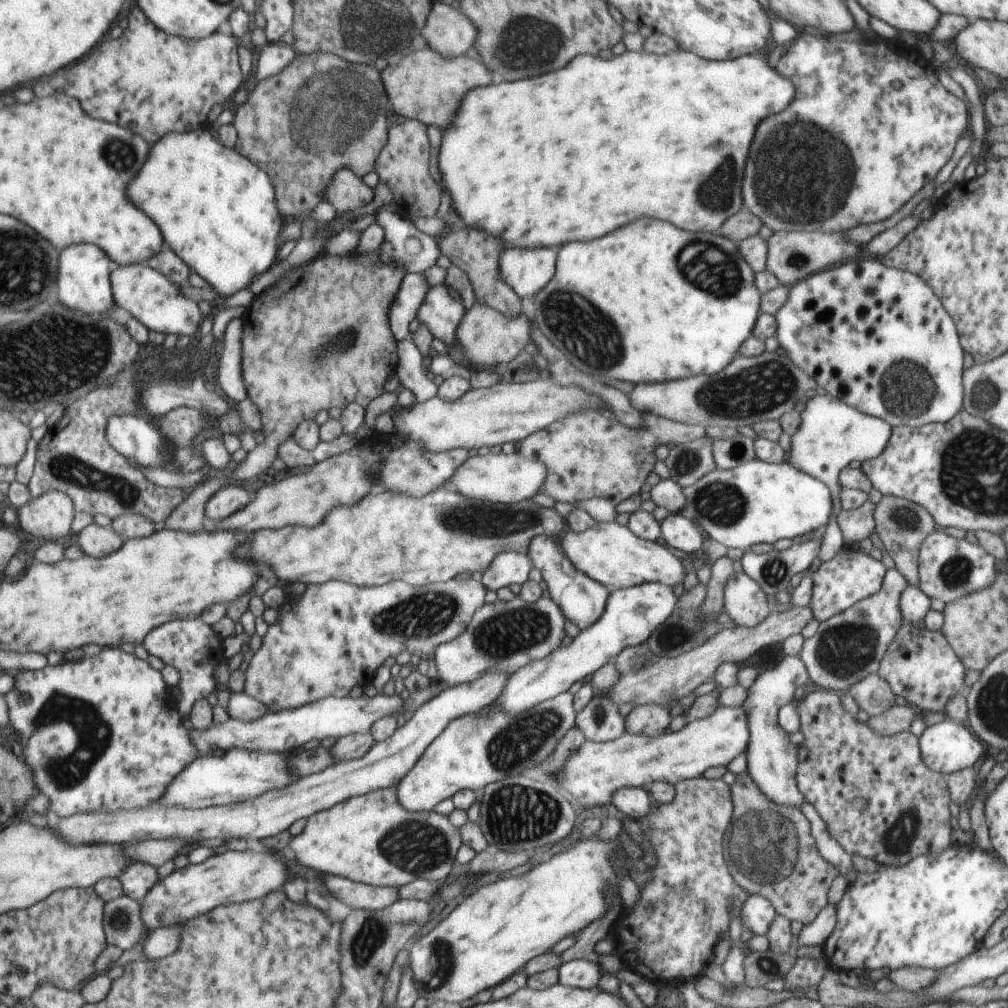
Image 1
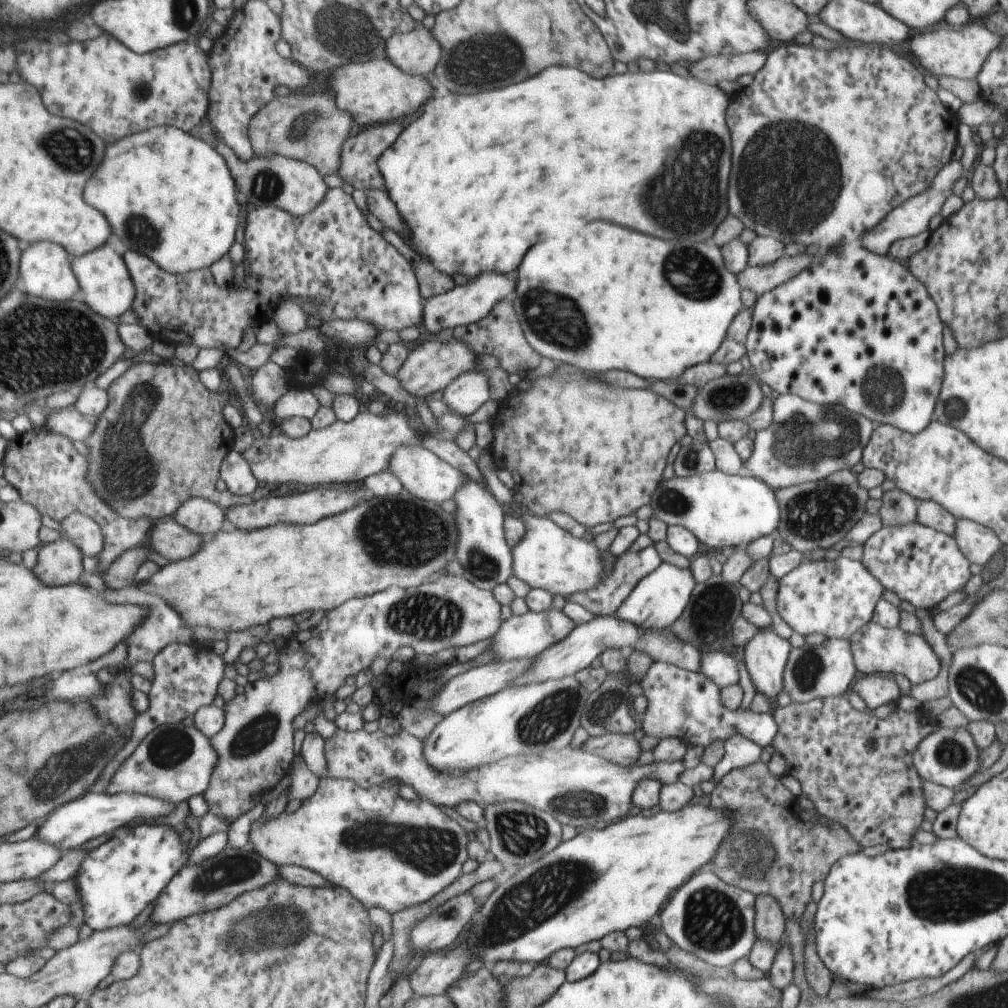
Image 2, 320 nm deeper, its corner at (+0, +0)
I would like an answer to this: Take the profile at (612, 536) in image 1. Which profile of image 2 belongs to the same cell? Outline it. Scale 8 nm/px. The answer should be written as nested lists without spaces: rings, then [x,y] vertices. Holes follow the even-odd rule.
[[[528,513],[526,516],[525,533],[518,541],[517,545],[511,547],[511,555],[513,558],[512,568],[513,575],[518,580],[523,580],[532,589],[544,589],[551,595],[560,594],[565,598],[578,591],[585,591],[592,588],[596,583],[599,583],[609,572],[602,573],[602,564],[599,560],[599,555],[602,552],[598,551],[594,540],[588,538],[576,538],[567,530],[560,528],[552,519],[548,517],[539,517]]]

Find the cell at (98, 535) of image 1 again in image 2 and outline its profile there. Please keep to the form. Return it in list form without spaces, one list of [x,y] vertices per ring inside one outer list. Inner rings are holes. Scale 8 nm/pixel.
[[[66,537],[47,543],[37,552],[33,570],[48,586],[64,586],[78,582],[84,572],[82,550],[78,544]]]

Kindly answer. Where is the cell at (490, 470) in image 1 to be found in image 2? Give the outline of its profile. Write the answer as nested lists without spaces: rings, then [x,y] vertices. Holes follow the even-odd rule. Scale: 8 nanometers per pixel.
[[[400,445],[395,453],[392,453],[386,470],[399,478],[404,491],[408,491],[413,497],[436,504],[453,498],[454,493],[468,480],[456,467],[444,462],[422,445]]]

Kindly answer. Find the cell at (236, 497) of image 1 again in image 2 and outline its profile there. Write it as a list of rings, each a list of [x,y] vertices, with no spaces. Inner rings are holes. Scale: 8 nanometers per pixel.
[[[192,497],[176,509],[173,519],[186,530],[205,538],[214,536],[222,528],[227,512],[208,499]]]

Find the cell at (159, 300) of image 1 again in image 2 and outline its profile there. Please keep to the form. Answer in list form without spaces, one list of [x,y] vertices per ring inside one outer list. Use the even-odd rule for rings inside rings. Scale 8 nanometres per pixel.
[[[108,242],[98,249],[91,250],[90,253],[72,257],[72,268],[83,290],[83,302],[96,311],[96,314],[117,321],[118,316],[132,308],[135,297],[134,283],[122,255],[118,254]]]

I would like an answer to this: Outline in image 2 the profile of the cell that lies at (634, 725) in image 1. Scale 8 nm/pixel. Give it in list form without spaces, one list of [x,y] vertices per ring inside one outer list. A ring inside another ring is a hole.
[[[612,733],[601,737],[588,737],[580,748],[621,767],[632,765],[641,754],[639,742],[634,740],[633,734]]]

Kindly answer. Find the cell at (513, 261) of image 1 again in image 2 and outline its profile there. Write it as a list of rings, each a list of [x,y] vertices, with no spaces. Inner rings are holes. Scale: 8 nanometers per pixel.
[[[484,273],[478,277],[468,280],[464,286],[455,286],[444,294],[434,295],[423,302],[423,319],[420,329],[426,329],[431,336],[437,336],[440,330],[454,330],[456,327],[465,327],[481,318],[488,316],[496,302],[503,298],[512,297],[515,292],[516,281],[510,280],[508,276],[500,273]]]

